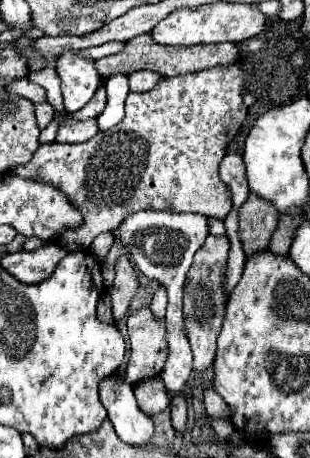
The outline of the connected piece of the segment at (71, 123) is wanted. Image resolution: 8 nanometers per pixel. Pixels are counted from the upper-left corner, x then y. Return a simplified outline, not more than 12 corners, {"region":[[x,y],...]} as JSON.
{"region":[[63,114],[57,142],[91,140],[99,126],[95,118],[77,122]]}

